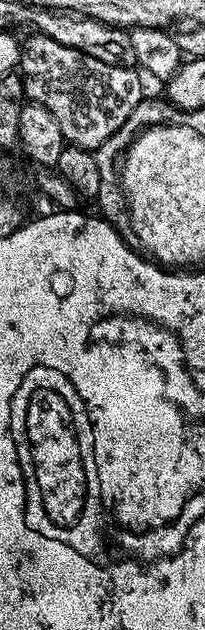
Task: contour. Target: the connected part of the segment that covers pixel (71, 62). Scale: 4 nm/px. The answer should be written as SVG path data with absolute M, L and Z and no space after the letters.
M36 32L32 36L22 42L17 66L23 78L24 98L32 105L53 111L53 119L57 119L61 127L64 142L98 150L98 145L105 144L126 121L132 120L145 99L140 70L103 63L81 50L57 43L43 33Z

